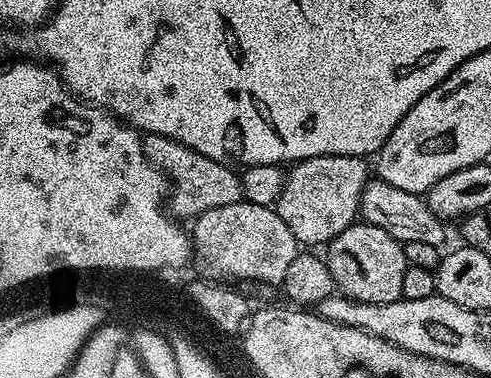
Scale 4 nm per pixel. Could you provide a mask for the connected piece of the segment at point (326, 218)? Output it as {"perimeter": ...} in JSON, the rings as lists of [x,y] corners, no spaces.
{"perimeter":[[[325,155],[296,161],[290,166],[283,182],[283,190],[273,208],[285,219],[289,231],[298,239],[300,246],[326,246],[341,231],[356,224],[360,216],[359,200],[366,187],[369,174],[368,162],[361,157]]]}

